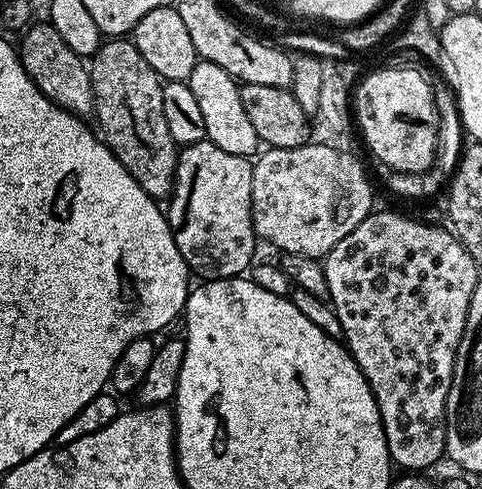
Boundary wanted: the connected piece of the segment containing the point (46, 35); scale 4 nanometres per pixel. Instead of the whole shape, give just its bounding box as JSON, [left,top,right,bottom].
[17,21,94,115]

